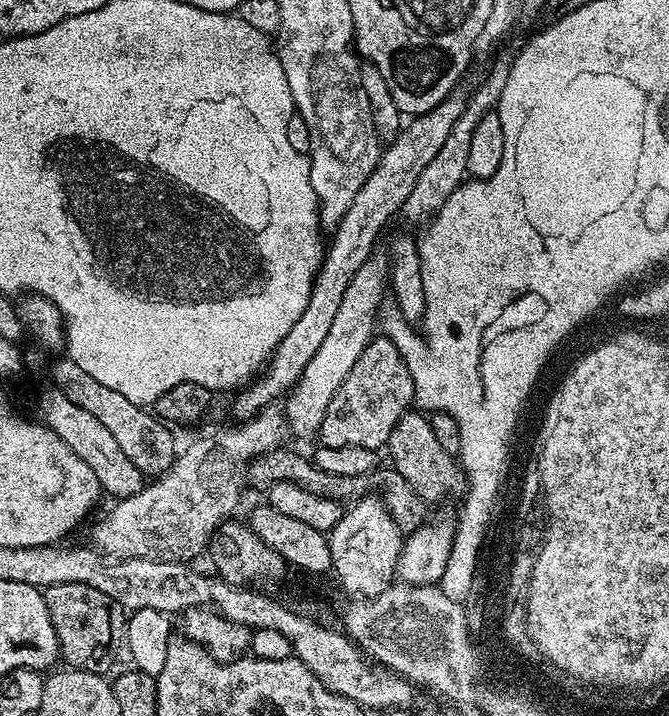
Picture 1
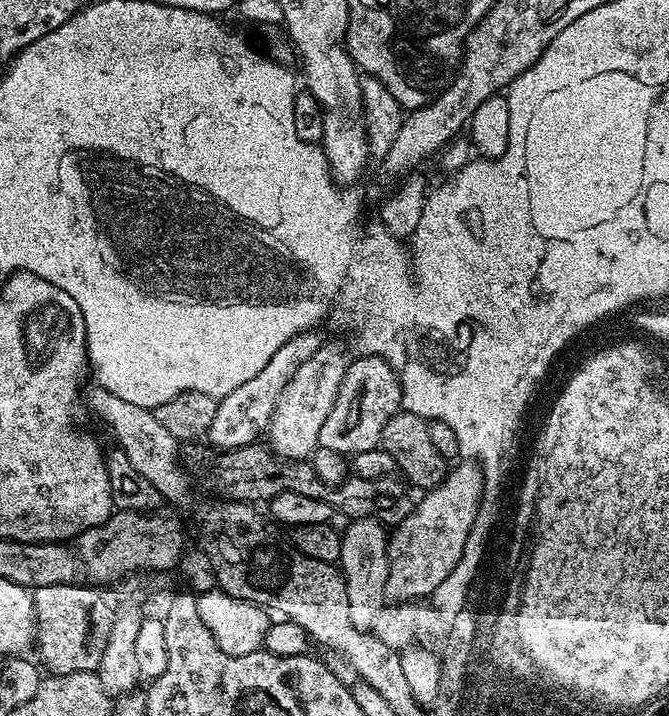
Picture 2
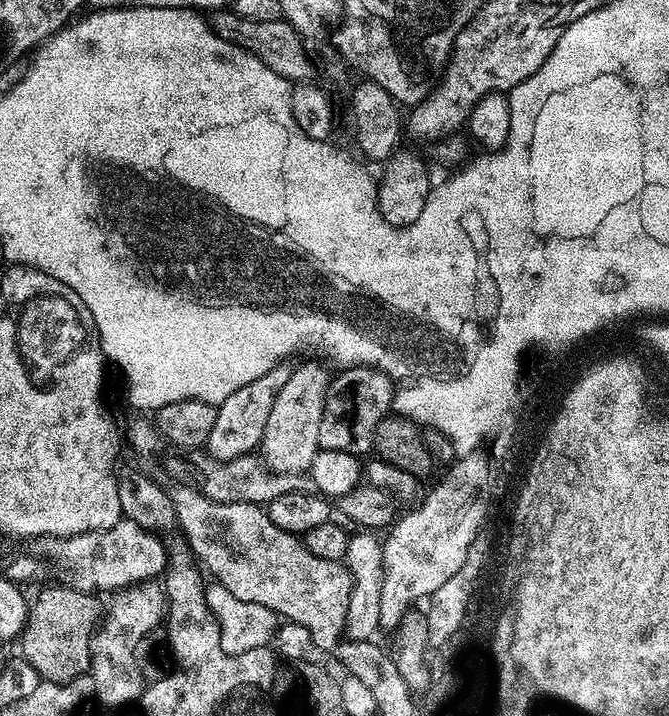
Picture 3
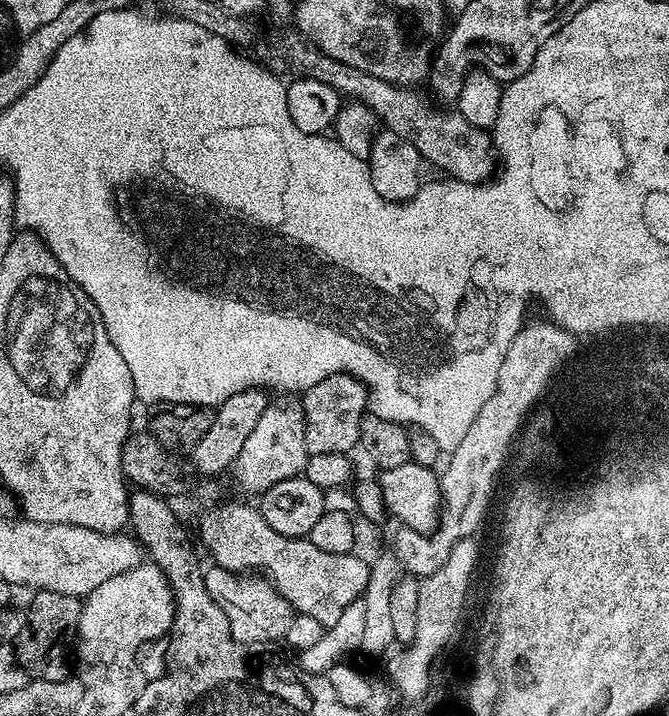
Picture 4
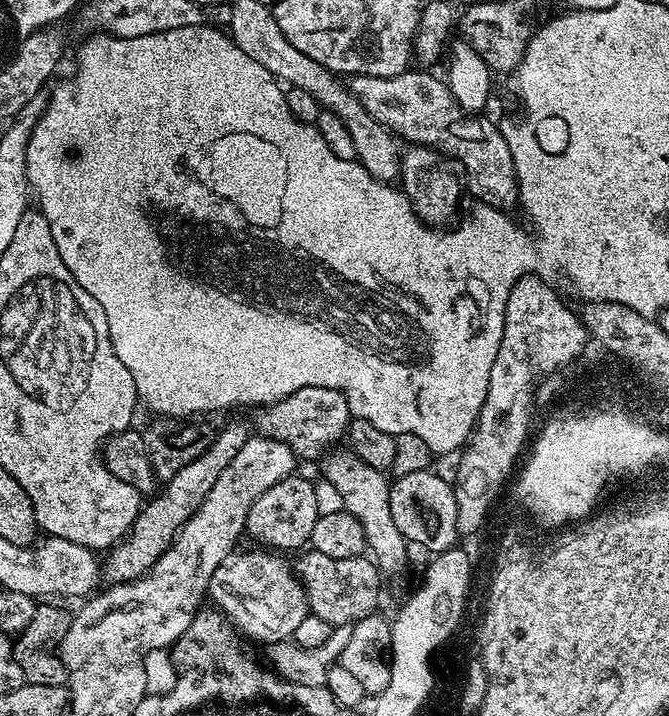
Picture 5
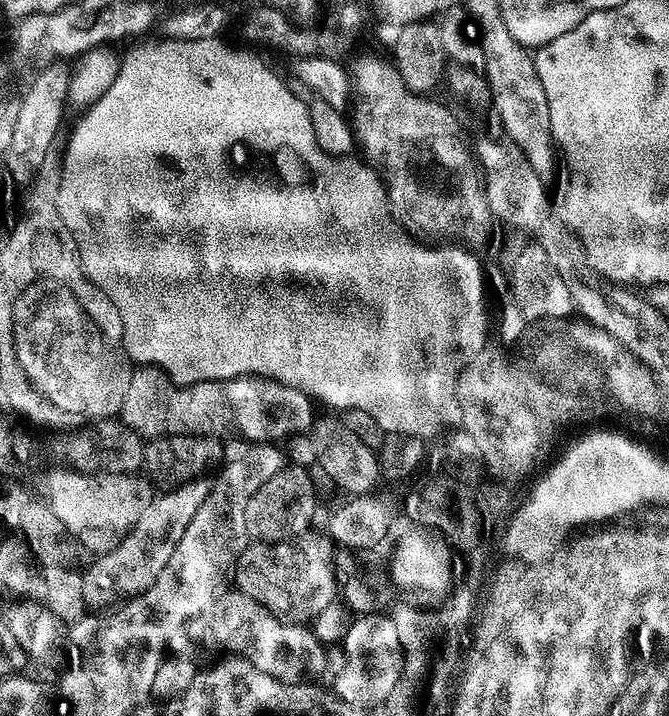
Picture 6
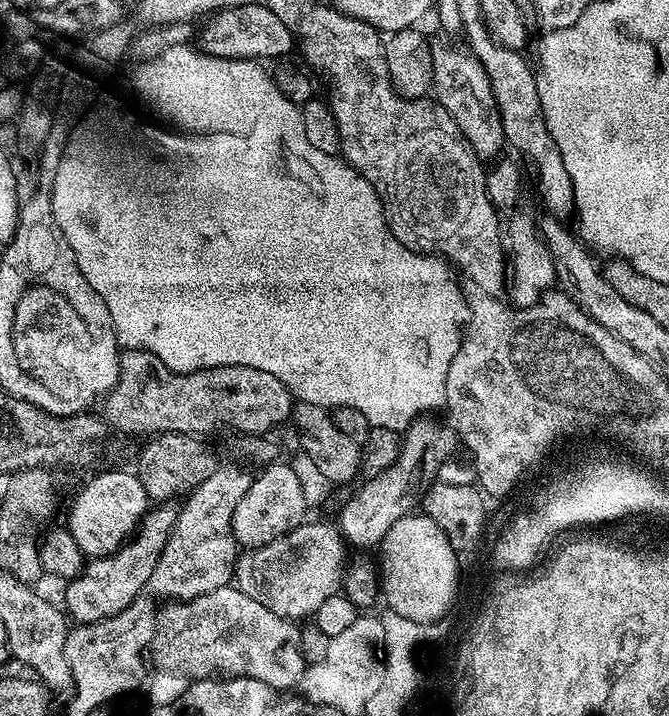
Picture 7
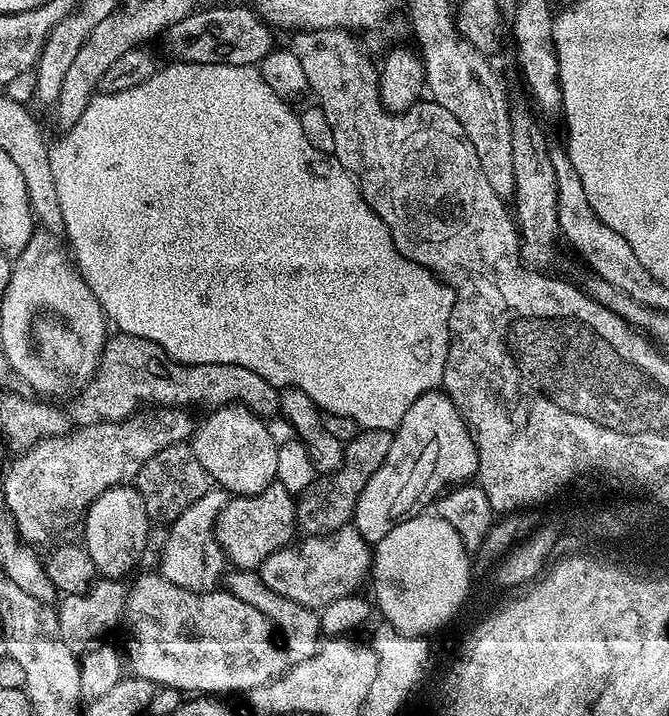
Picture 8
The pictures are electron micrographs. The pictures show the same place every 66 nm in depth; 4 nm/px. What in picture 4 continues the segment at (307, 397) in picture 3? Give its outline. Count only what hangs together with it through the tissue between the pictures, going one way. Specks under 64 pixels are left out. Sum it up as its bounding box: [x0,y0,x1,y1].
[234,398,309,494]

